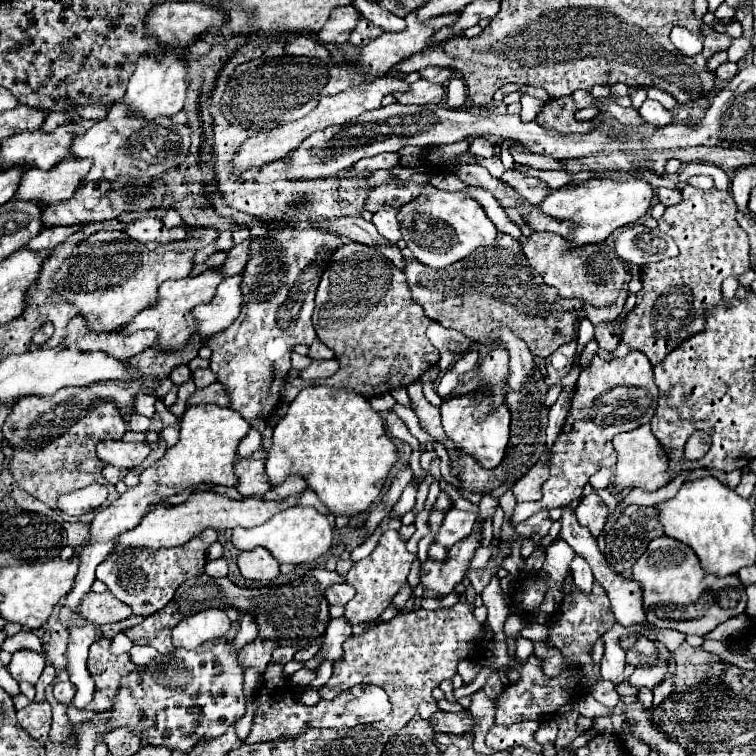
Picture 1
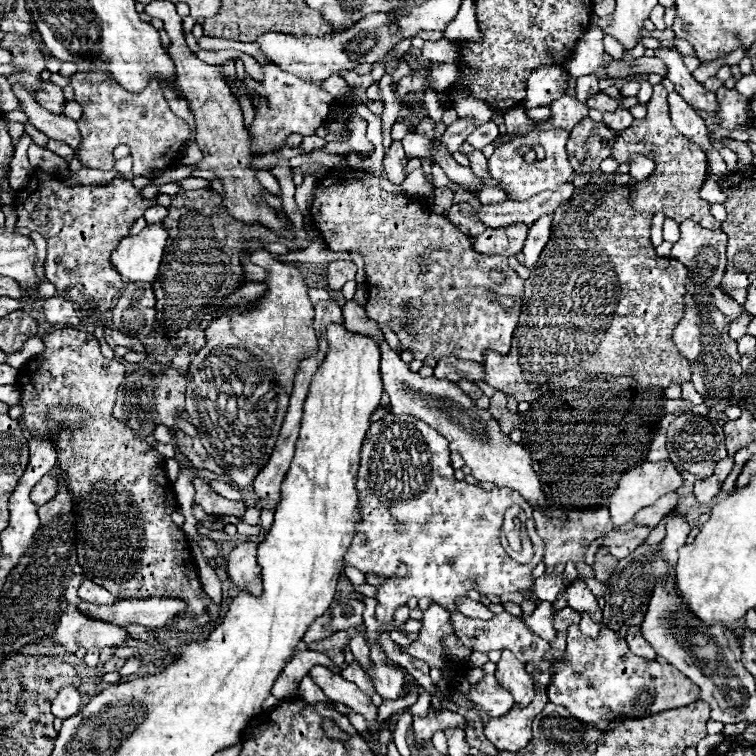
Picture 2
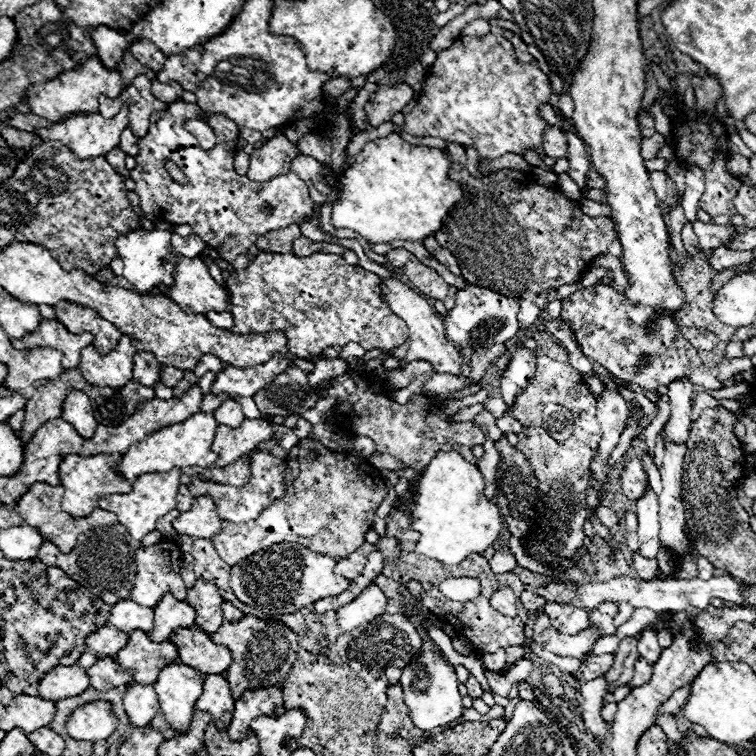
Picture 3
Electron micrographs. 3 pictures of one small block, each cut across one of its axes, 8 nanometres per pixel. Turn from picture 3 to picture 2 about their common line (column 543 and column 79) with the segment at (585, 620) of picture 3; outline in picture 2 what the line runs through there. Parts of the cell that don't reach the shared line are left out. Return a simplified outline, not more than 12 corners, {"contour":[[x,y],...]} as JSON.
{"contour":[[128,598],[78,610],[110,624],[164,628],[188,610],[180,598]]}

